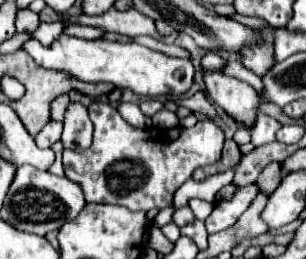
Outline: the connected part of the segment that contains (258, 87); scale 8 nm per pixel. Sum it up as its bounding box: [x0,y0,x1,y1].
[224,61,262,95]

